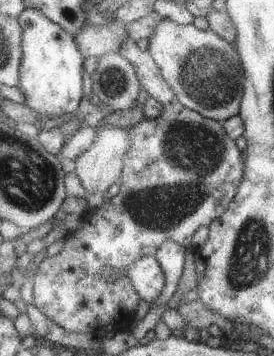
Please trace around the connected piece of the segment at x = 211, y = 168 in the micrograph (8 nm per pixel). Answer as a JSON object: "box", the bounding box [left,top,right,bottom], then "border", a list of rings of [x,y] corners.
{"box":[33,37,245,339],"border":[[[129,37],[122,46],[121,54],[136,68],[140,83],[150,96],[162,104],[163,112],[160,117],[145,117],[140,123],[131,125],[128,129],[130,149],[126,155],[119,193],[113,198],[106,197],[99,209],[90,209],[83,214],[81,227],[65,234],[65,244],[61,251],[43,261],[33,280],[34,303],[40,312],[67,332],[90,333],[97,339],[131,329],[135,323],[135,309],[142,300],[127,275],[115,283],[107,283],[101,277],[101,269],[111,266],[129,270],[136,260],[155,256],[164,243],[171,240],[193,250],[195,233],[201,227],[210,227],[211,223],[226,213],[245,179],[245,154],[239,151],[237,143],[227,135],[223,123],[209,120],[195,110],[184,107],[165,80],[149,49],[143,51]]]}

